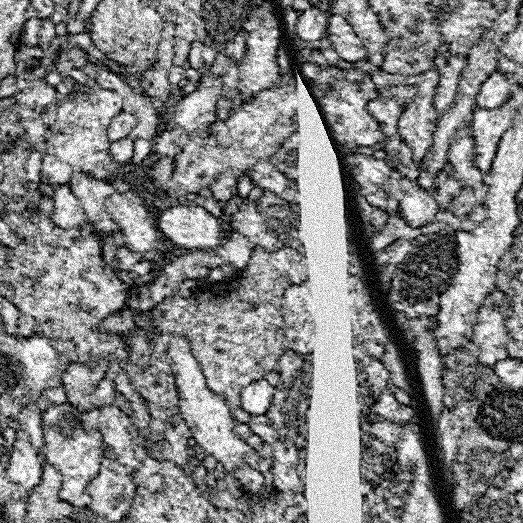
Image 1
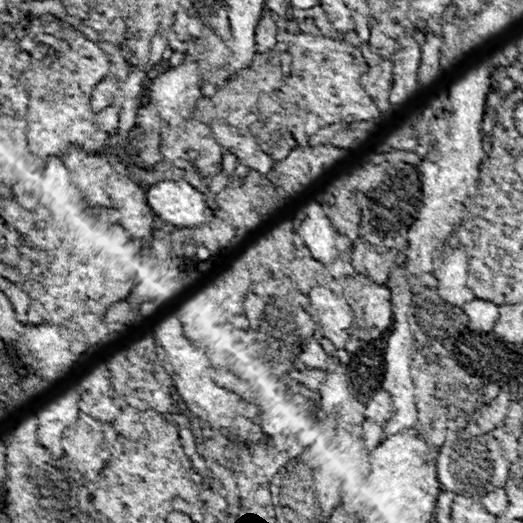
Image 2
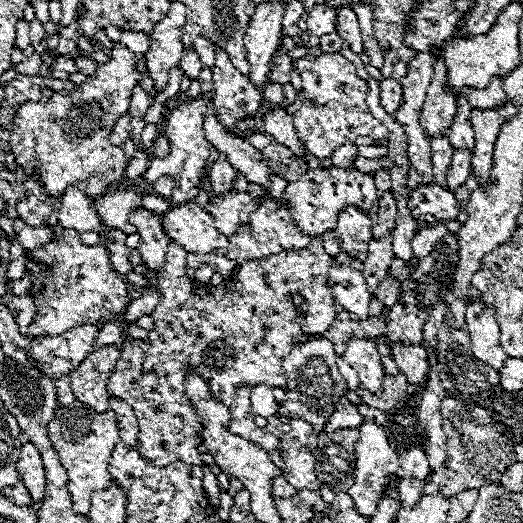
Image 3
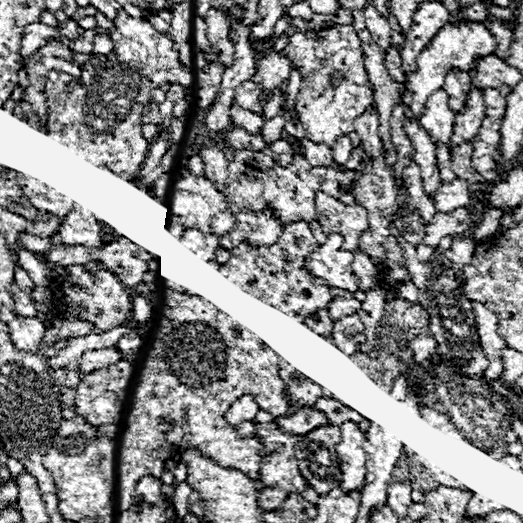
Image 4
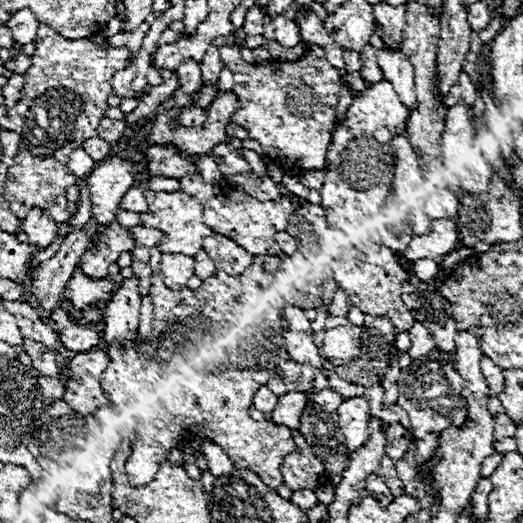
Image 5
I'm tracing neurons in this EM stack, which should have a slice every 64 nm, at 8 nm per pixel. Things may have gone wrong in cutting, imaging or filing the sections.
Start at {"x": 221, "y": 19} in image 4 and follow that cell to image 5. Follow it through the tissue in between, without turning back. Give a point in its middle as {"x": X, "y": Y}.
{"x": 197, "y": 8}

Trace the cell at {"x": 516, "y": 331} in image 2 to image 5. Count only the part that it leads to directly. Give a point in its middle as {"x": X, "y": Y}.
{"x": 516, "y": 398}

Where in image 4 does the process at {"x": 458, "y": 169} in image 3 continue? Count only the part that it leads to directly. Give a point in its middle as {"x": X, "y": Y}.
{"x": 468, "y": 122}

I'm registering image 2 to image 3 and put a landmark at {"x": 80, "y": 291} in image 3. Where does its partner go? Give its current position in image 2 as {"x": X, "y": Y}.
{"x": 79, "y": 278}

